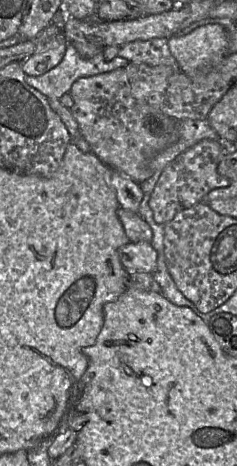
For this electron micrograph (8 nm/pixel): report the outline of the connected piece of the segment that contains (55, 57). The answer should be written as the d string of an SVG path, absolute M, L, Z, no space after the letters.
M53 20L51 24L52 23L59 27L59 31L56 35L54 35L50 39L49 42L47 42L44 45L44 50L32 54L31 56L26 58L24 61L18 61L18 62L21 62L22 71L28 76L40 76L47 73L49 70L57 66L61 62L64 56L66 46L67 46L67 41L62 32L62 21L60 22L60 21Z

